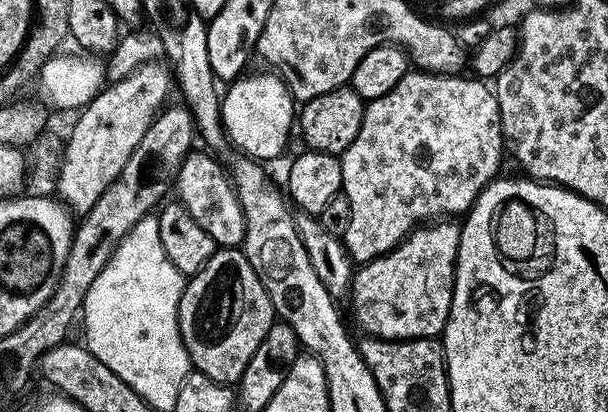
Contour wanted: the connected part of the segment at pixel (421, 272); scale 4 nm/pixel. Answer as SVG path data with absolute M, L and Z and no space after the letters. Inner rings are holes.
M433 221L412 231L406 239L386 255L380 255L369 263L360 264L353 272L351 300L353 319L365 330L366 336L375 339L437 339L447 325L451 313L453 282L457 268L457 250L461 229L453 221Z

